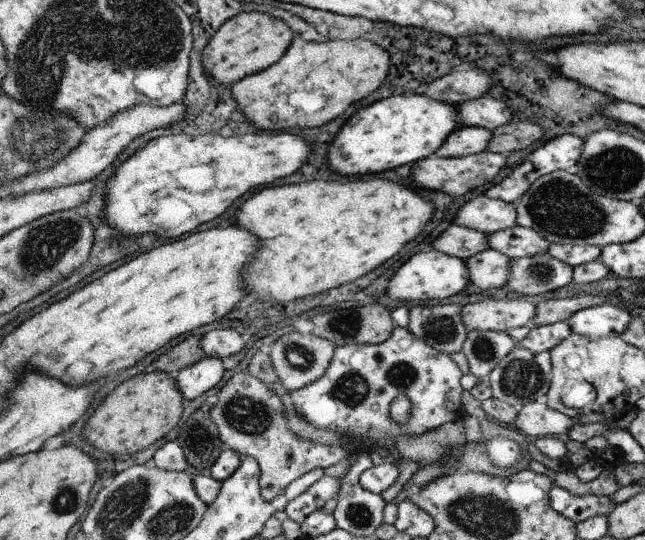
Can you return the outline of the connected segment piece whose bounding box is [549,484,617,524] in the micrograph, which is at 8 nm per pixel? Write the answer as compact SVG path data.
M555 484L549 496L551 508L575 524L603 514L607 516L610 510L617 506L610 501L610 498L592 494L574 495Z

